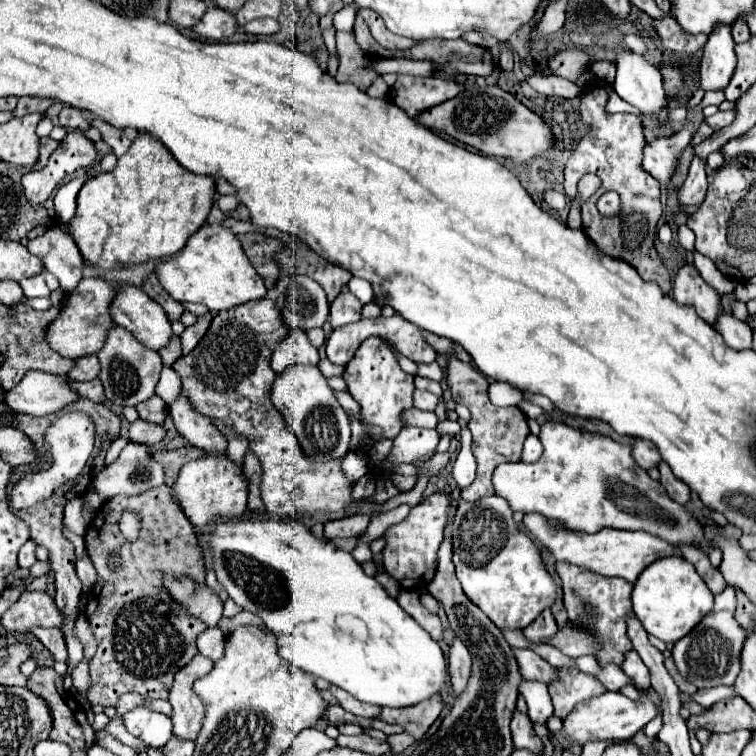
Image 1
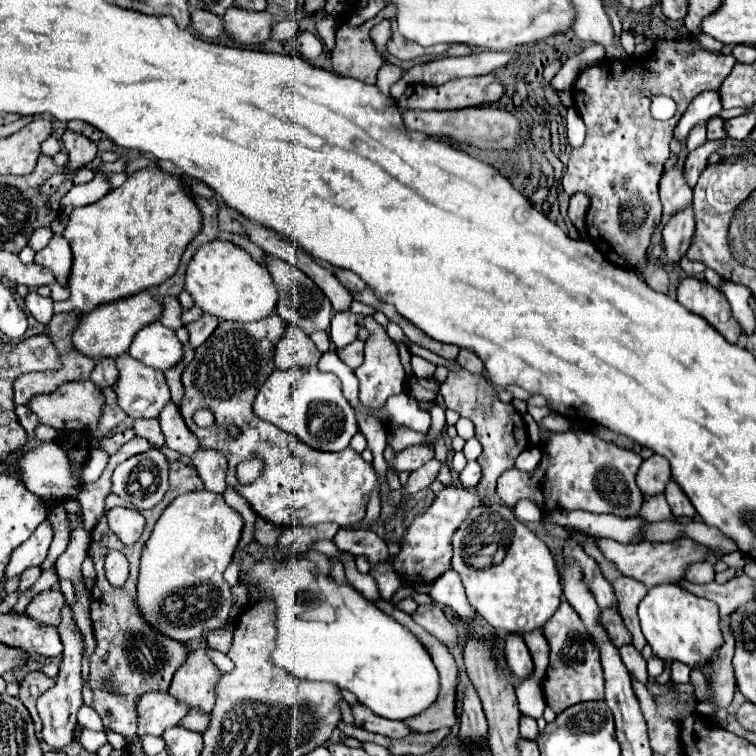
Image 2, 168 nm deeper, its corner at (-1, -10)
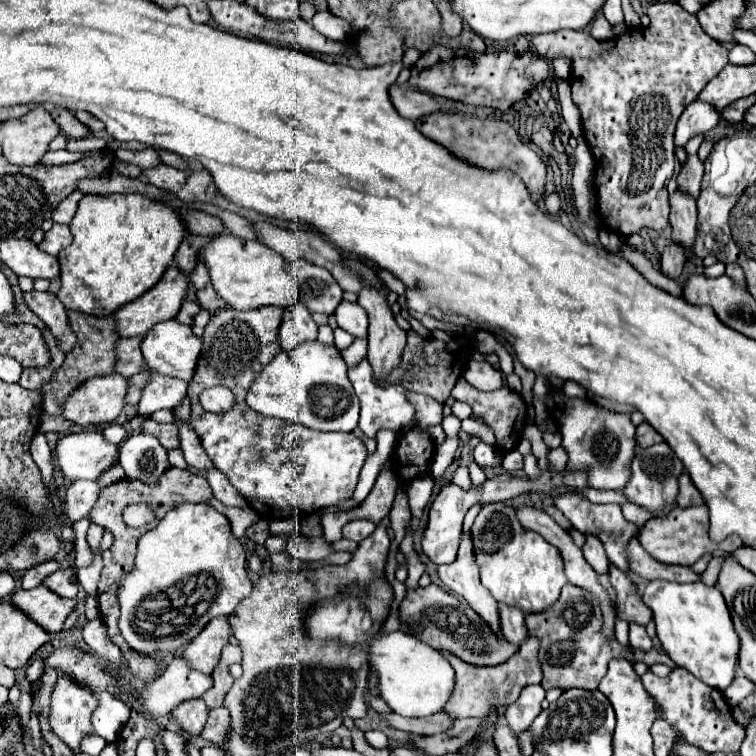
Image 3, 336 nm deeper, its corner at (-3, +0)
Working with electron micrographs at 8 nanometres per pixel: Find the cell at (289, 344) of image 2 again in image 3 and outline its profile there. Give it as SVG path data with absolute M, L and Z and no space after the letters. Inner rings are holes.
M294 304L284 310L278 334L282 350L294 350L302 342L316 340L316 336L318 336L318 326L314 324L310 312L304 306Z

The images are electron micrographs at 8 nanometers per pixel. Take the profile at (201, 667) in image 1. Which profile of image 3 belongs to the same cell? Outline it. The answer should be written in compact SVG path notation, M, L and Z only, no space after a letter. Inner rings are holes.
M214 618L184 650L182 658L190 664L192 670L210 674L220 660L224 644L228 644L230 628L228 618Z

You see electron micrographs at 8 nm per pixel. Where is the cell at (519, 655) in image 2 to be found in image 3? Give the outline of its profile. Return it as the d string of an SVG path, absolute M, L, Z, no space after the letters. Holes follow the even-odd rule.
M500 606L500 626L502 634L510 644L520 646L528 638L528 628L524 622L524 614L516 608Z

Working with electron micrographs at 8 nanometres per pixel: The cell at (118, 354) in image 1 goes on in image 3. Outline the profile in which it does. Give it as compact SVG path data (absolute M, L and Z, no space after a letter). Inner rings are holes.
M146 370L146 372L150 376L150 380L142 388L138 412L142 416L150 416L162 408L174 410L180 404L180 400L186 396L186 382L176 380L172 376L164 376L156 370Z

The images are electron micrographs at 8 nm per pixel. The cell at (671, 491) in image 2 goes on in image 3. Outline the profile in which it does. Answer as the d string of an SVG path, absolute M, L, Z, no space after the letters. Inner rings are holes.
M684 472L680 478L678 478L678 484L680 484L680 490L678 490L678 498L676 498L676 504L680 508L686 508L686 506L700 506L704 504L700 492L696 490L696 486L692 484L690 476Z

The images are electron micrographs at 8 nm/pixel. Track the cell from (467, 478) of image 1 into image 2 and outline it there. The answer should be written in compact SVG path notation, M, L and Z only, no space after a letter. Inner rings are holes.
M468 462L466 468L462 470L462 474L458 476L458 480L464 488L474 488L480 482L480 464L478 462Z

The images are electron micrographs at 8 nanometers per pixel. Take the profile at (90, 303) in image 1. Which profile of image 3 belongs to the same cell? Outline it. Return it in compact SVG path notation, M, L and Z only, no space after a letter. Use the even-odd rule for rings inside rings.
M168 268L156 286L152 286L148 292L144 292L142 296L138 296L132 302L120 306L114 312L114 318L116 318L116 334L120 338L144 336L154 324L158 324L162 320L174 318L178 314L178 310L180 310L180 304L182 304L184 296L186 296L186 288L188 288L188 278L178 268Z

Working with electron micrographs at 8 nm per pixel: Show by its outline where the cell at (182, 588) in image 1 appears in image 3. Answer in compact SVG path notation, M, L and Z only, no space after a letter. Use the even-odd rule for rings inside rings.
M198 502L198 504L178 504L174 506L172 510L166 512L166 516L158 522L156 528L148 530L144 536L140 536L138 540L138 552L136 552L136 562L134 562L134 570L124 576L124 580L120 582L120 592L118 592L118 598L120 598L120 632L124 636L124 640L130 644L130 648L138 650L138 652L144 652L144 654L154 654L154 652L160 652L160 654L174 654L176 648L188 644L190 640L196 638L196 634L200 634L200 630L212 620L212 618L218 618L218 616L230 616L234 612L234 608L250 594L252 590L252 582L246 574L246 552L242 548L242 544L232 536L232 530L230 530L230 520L220 514L216 508L212 508L210 504L206 502Z

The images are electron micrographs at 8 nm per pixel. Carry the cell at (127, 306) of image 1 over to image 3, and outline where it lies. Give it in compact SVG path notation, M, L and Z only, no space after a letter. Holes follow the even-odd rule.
M172 318L172 320L166 320L166 322L160 322L160 324L152 326L152 330L142 338L140 348L142 348L144 362L152 370L156 370L160 374L166 374L166 376L180 378L184 382L190 382L190 378L194 374L194 366L198 362L202 340L192 334L192 328L190 326L180 324L178 320Z

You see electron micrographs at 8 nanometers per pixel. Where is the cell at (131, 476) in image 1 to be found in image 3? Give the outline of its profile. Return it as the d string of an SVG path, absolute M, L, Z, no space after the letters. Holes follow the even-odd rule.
M134 434L120 444L120 464L126 478L156 484L170 468L166 448L148 434Z

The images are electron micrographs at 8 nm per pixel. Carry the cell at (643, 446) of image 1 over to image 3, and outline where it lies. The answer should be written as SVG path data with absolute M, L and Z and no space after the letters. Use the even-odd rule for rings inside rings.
M666 442L654 444L646 450L638 450L634 462L632 462L632 478L628 486L624 488L624 494L630 502L644 506L648 510L660 510L674 504L678 494L678 476L684 472L682 462L676 458L676 454L670 450Z

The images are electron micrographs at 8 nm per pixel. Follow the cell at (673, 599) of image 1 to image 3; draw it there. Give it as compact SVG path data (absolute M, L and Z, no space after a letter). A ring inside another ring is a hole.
M652 580L646 584L642 600L652 610L656 632L666 654L680 668L686 668L704 684L718 690L726 690L734 678L740 640L734 632L730 612L720 590L716 586L706 586L704 582L678 584L666 580Z

